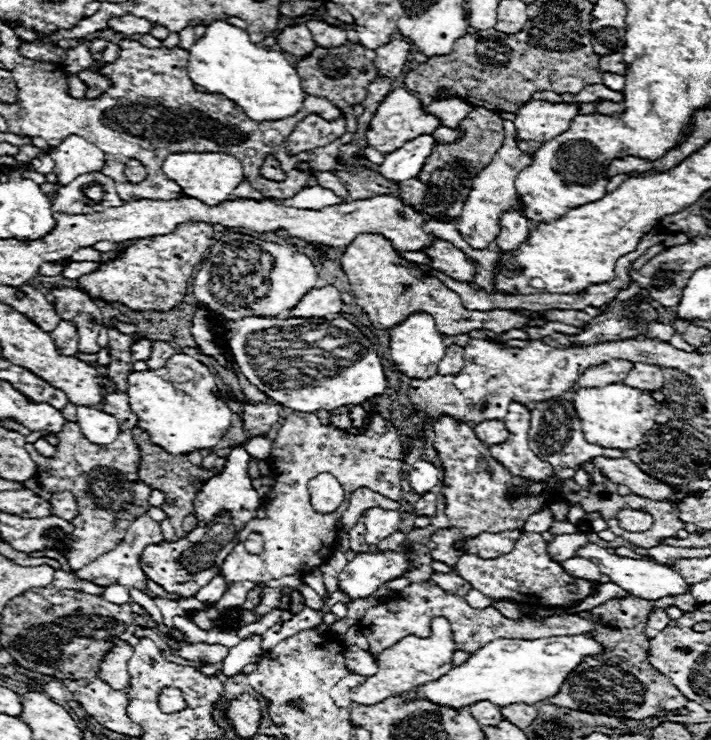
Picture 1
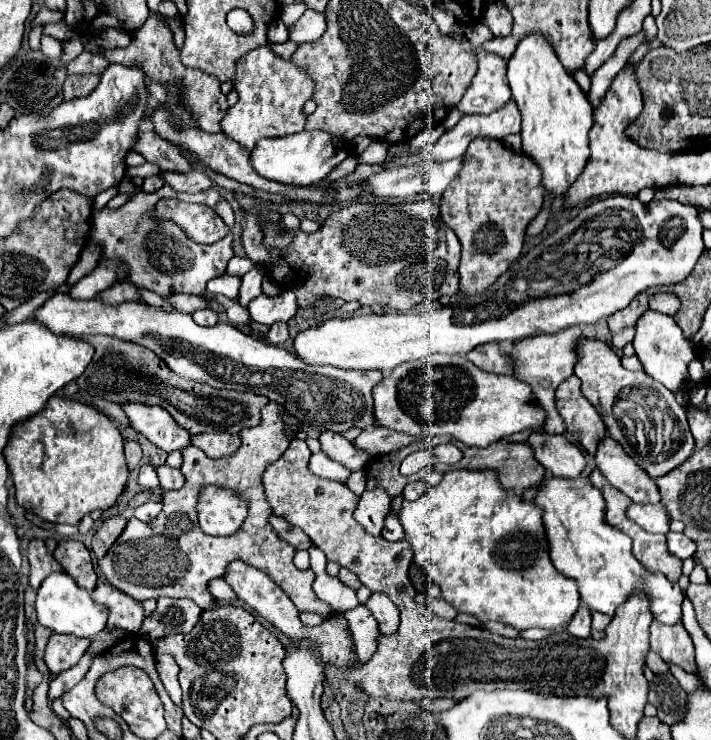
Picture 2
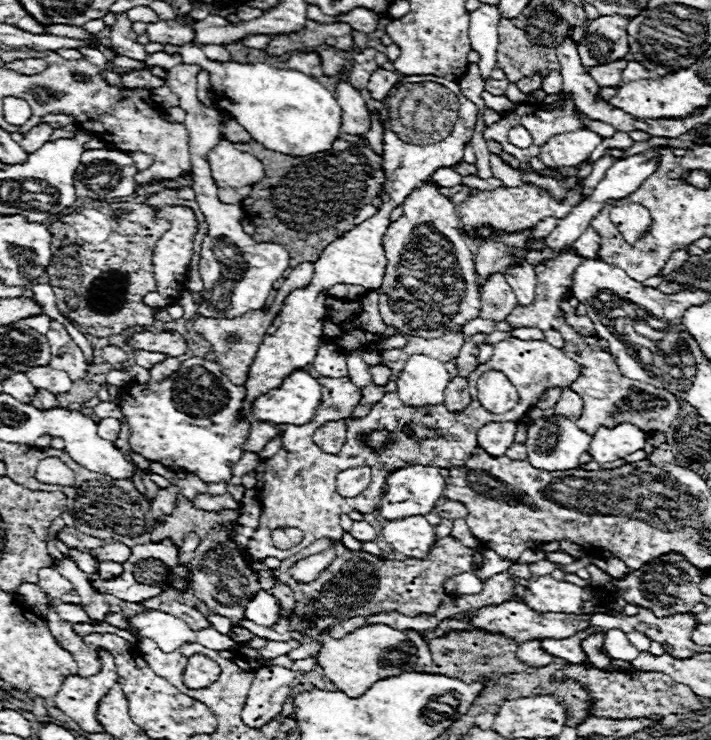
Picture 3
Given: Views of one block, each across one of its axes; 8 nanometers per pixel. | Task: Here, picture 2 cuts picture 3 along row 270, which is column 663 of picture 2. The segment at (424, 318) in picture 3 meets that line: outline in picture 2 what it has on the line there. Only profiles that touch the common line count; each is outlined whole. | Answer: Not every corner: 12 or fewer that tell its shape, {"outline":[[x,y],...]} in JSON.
{"outline":[[584,340],[574,374],[652,478],[694,452],[674,392]]}

